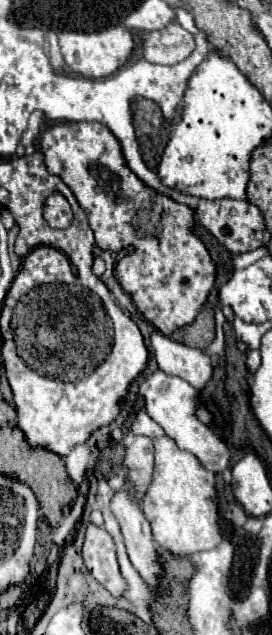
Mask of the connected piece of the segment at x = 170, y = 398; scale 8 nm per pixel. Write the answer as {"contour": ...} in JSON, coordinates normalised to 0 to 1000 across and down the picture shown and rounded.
{"contour":[[[592,583],[563,586],[555,592],[540,592],[533,598],[511,602],[511,620],[533,627],[533,649],[607,677],[607,683],[643,693],[643,699],[710,715],[768,743],[783,746],[813,746],[827,753],[827,759],[849,759],[849,737],[842,737],[842,724],[849,724],[849,712],[835,706],[835,699],[798,690],[732,658],[724,658],[724,624],[732,614],[717,614],[702,605],[688,605],[680,598],[665,598],[658,592],[621,592]]]}

